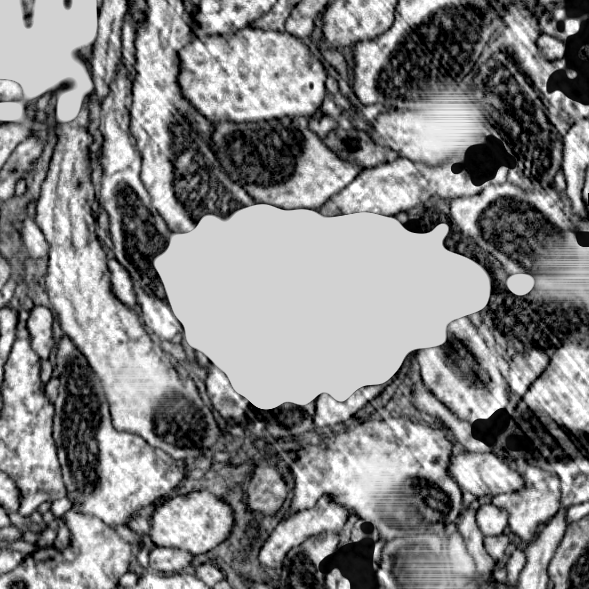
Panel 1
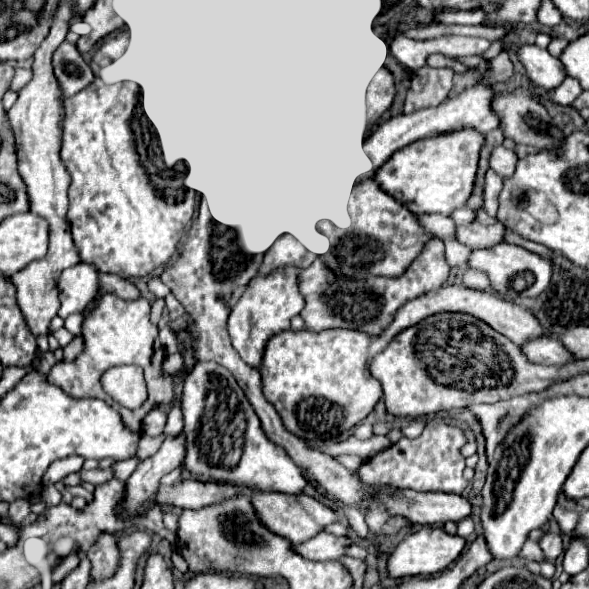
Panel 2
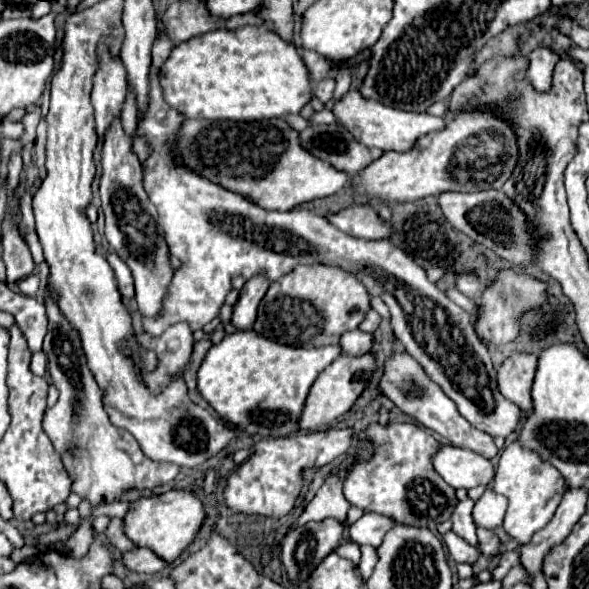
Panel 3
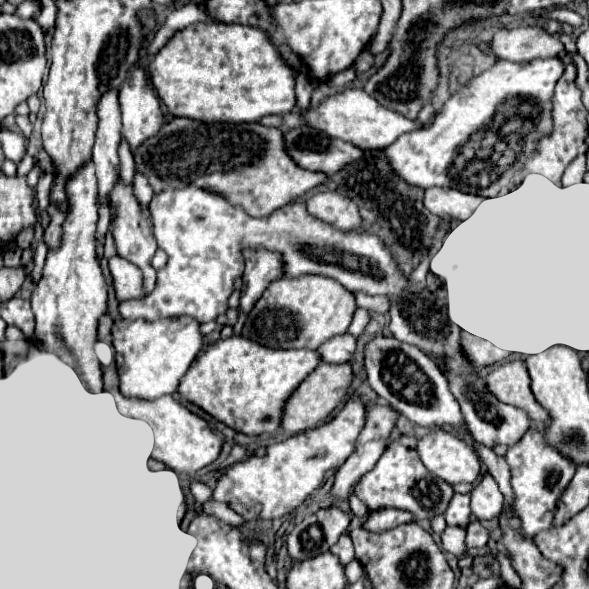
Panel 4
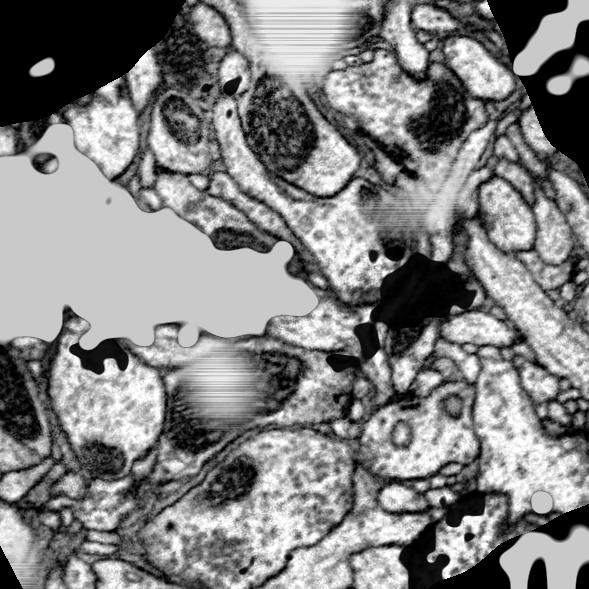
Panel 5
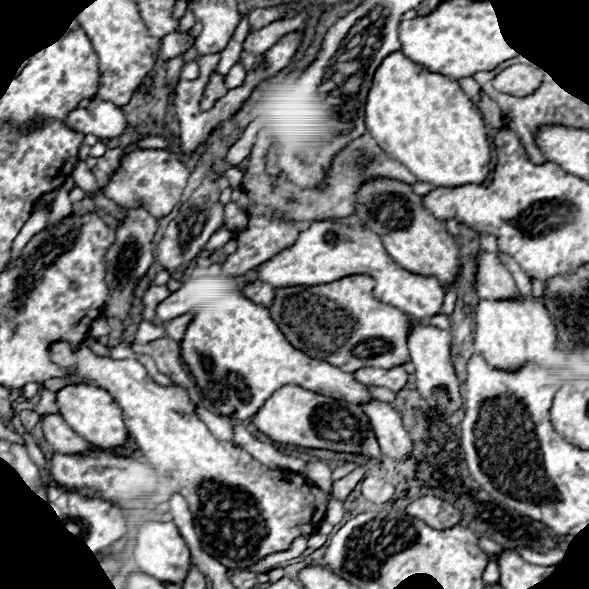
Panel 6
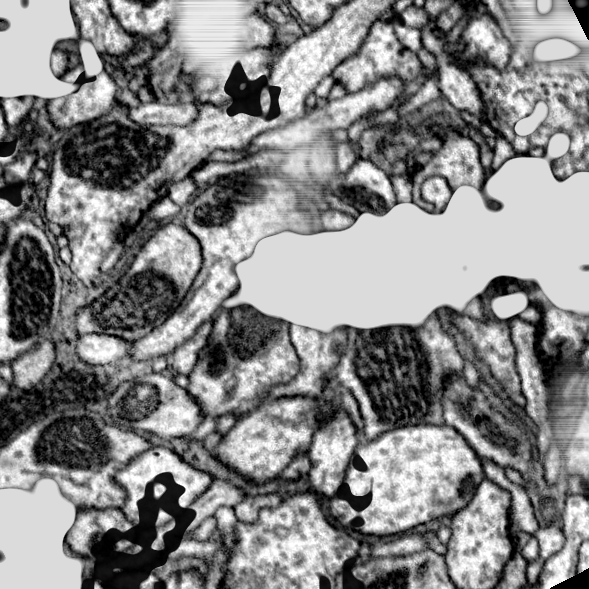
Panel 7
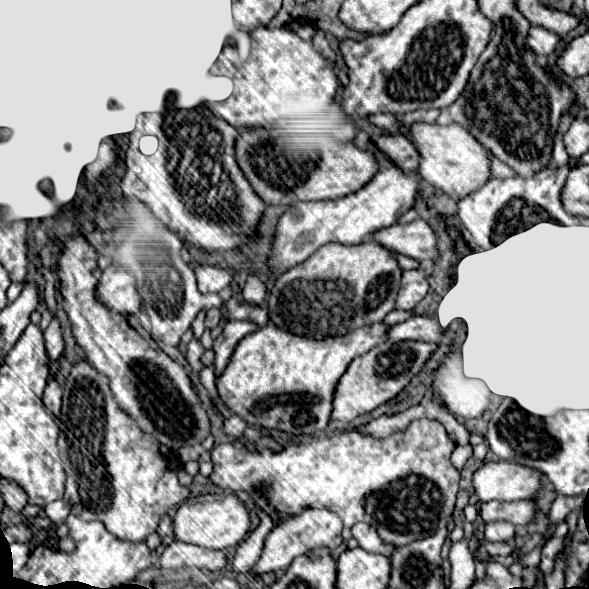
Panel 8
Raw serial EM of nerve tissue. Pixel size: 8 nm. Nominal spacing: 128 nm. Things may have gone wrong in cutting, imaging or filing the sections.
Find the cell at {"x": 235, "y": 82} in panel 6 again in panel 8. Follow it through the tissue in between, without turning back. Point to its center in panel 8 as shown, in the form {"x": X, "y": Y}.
{"x": 223, "y": 214}

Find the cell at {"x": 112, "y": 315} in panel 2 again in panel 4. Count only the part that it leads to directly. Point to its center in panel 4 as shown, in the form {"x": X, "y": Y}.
{"x": 128, "y": 280}

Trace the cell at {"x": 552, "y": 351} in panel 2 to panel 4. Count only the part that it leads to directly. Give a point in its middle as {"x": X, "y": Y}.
{"x": 338, "y": 350}

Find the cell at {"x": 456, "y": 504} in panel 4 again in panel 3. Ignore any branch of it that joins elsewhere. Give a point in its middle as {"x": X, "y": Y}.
{"x": 463, "y": 524}

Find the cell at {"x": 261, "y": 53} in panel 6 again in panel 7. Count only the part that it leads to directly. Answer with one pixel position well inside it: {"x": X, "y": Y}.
{"x": 551, "y": 462}

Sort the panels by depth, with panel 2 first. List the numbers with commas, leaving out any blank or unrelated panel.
2, 5, 7, 6, 8, 1, 3, 4

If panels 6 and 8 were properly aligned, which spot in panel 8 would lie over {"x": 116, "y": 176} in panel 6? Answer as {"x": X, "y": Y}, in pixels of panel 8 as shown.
{"x": 84, "y": 331}

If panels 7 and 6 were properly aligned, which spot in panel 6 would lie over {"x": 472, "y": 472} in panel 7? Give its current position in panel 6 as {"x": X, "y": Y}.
{"x": 403, "y": 69}

